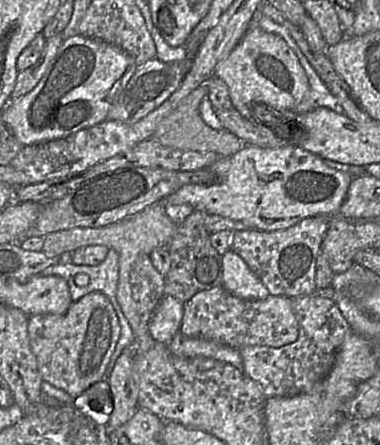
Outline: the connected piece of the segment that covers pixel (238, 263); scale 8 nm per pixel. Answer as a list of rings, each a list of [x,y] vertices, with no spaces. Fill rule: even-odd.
[[[232,250],[222,255],[223,288],[244,300],[259,300],[270,295],[266,286]]]

